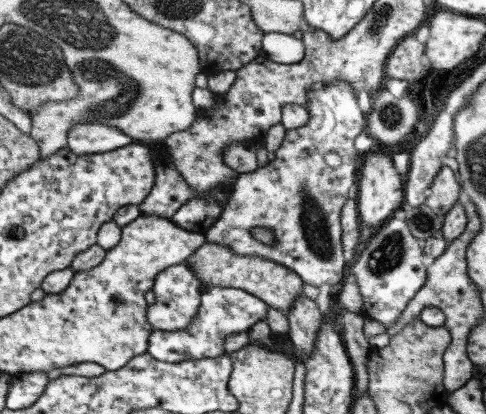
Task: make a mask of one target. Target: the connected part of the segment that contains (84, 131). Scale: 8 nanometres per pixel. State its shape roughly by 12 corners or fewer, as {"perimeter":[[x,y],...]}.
{"perimeter":[[96,122],[66,133],[74,155],[109,152],[134,142],[121,129]]}

